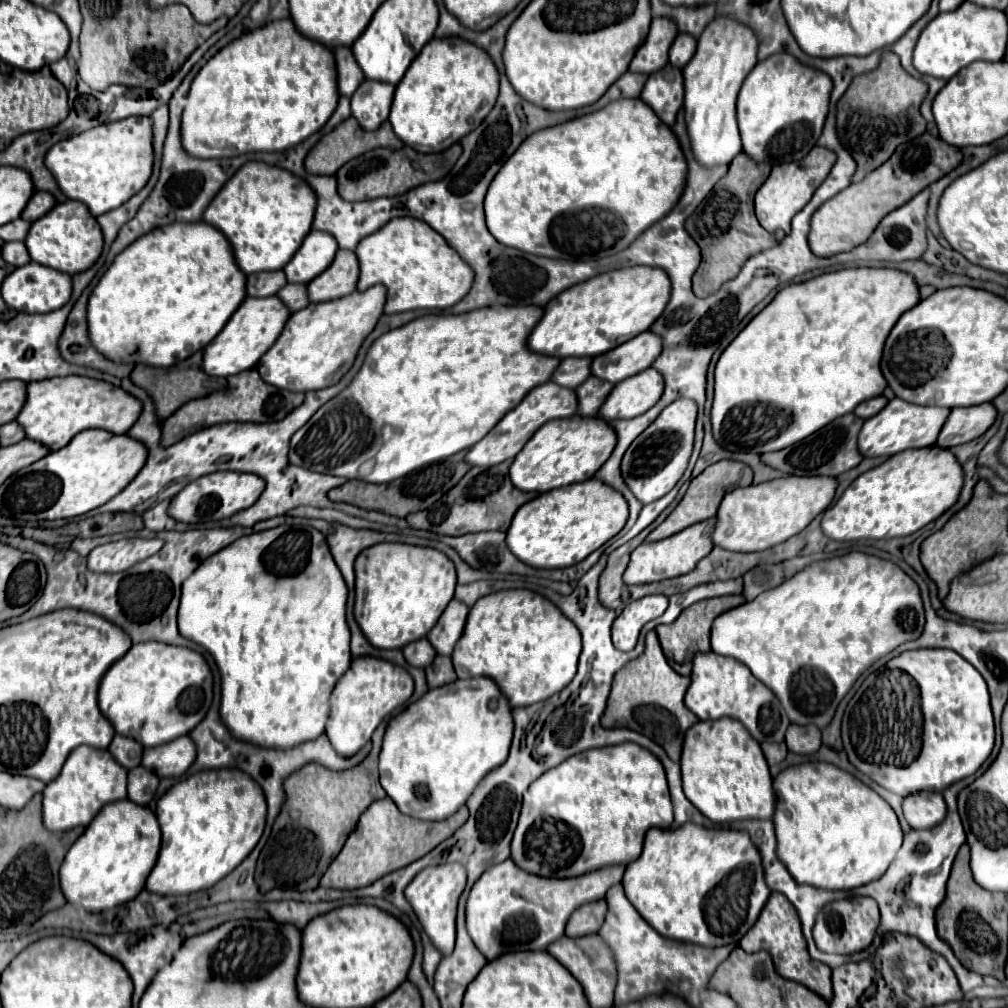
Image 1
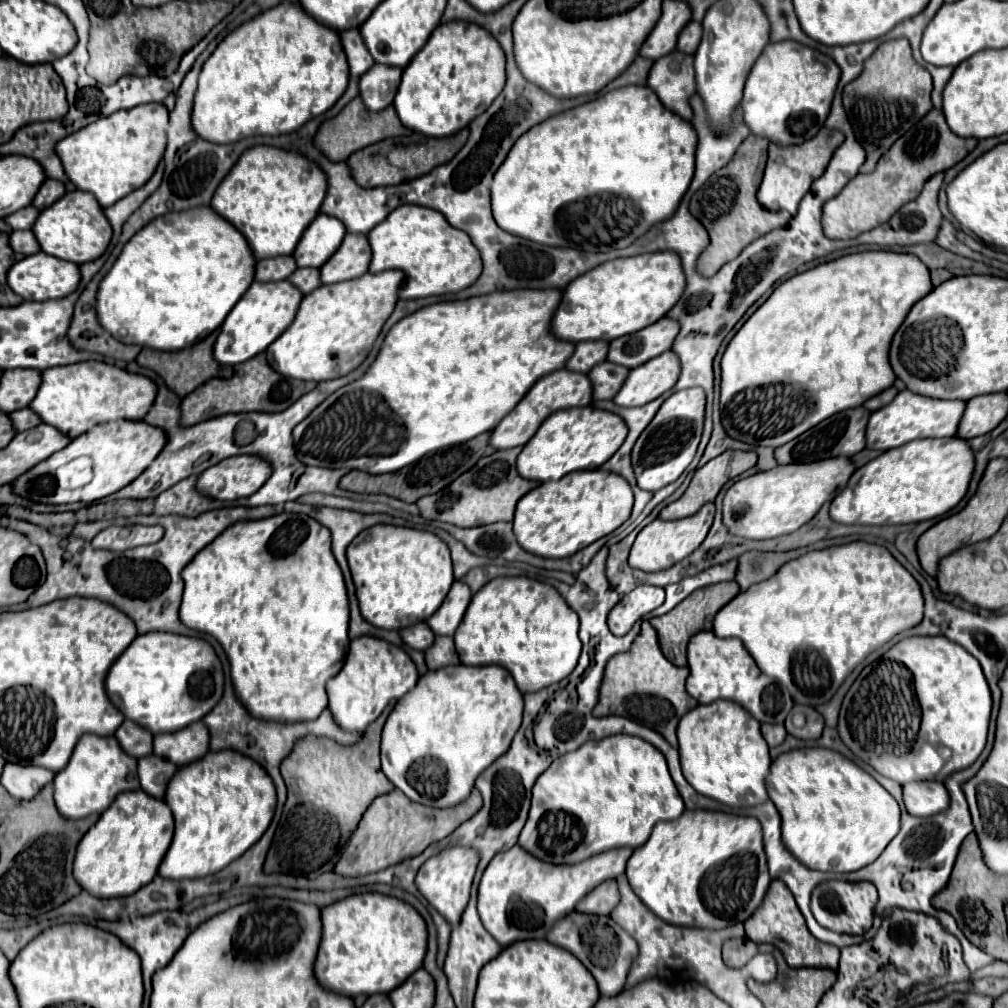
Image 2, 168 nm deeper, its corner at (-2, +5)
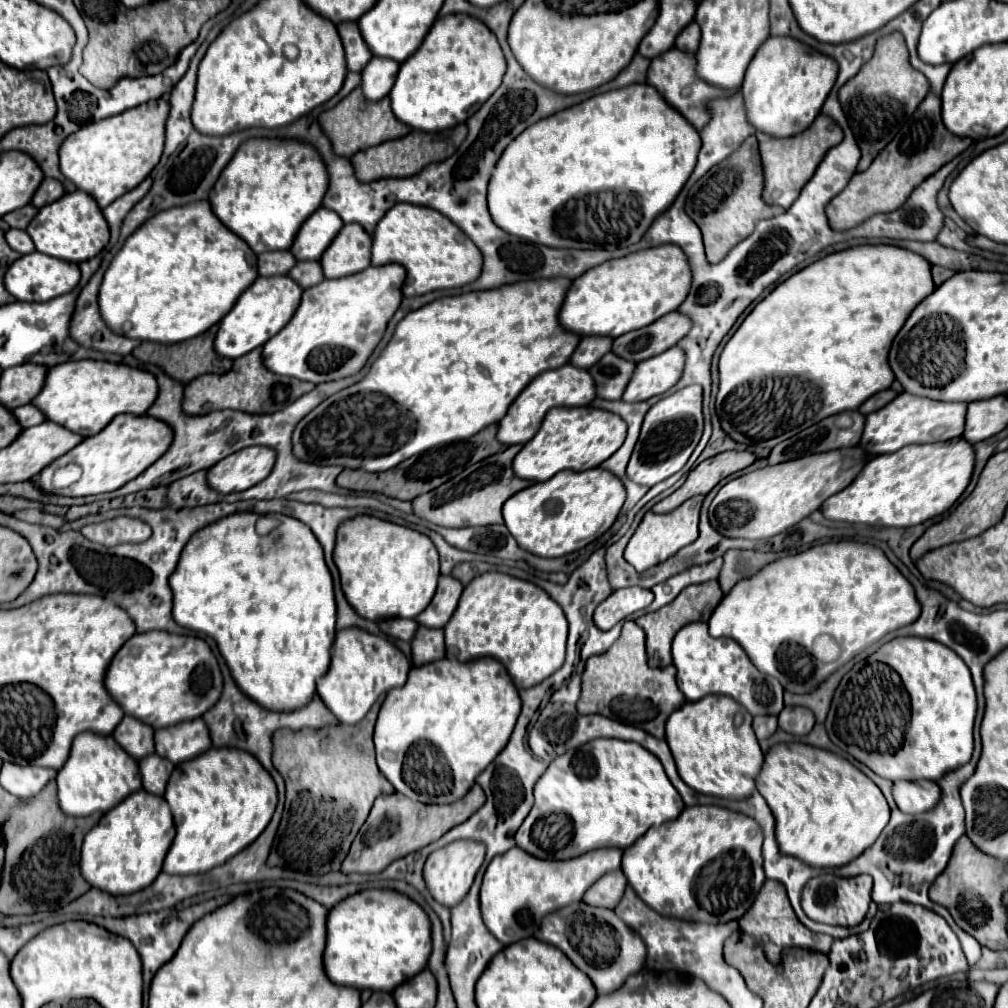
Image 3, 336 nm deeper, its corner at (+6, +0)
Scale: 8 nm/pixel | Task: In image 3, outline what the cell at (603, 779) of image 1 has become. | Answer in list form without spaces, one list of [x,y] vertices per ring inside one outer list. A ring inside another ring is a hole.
[[[594,739],[578,749],[556,757],[534,787],[536,803],[516,833],[516,845],[540,859],[572,859],[600,847],[630,847],[652,825],[678,817],[684,809],[680,793],[674,789],[656,755],[642,745],[622,739]]]

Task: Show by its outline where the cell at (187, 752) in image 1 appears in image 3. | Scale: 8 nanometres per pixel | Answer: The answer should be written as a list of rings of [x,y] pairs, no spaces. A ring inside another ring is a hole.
[[[202,717],[192,721],[182,721],[166,729],[158,729],[154,739],[156,739],[156,753],[174,763],[198,757],[200,753],[212,747],[210,731]]]

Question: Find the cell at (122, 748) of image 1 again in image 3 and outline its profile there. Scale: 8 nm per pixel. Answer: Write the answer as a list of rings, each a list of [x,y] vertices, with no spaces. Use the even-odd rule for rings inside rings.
[[[126,715],[112,735],[136,759],[154,753],[154,729],[136,717]]]

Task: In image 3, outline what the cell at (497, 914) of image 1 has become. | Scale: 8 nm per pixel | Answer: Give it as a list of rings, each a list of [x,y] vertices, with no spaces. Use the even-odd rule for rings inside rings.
[[[512,847],[510,851],[496,855],[482,881],[480,889],[480,907],[486,927],[502,941],[504,945],[528,939],[538,929],[542,917],[560,909],[562,905],[570,905],[584,897],[586,889],[594,885],[602,875],[620,867],[622,849],[606,847],[584,853],[582,857],[566,859],[566,861],[546,861],[538,859],[520,847]]]

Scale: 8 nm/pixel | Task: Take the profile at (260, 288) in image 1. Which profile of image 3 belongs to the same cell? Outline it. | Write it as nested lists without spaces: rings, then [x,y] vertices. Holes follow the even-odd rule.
[[[266,251],[258,255],[258,273],[264,277],[286,275],[296,265],[296,259],[290,251]]]

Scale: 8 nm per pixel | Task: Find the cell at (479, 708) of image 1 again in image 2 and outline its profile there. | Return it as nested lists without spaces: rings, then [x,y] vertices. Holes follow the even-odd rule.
[[[452,666],[440,668],[438,672],[426,672],[414,690],[396,702],[382,730],[382,772],[386,778],[402,790],[412,802],[430,808],[452,808],[466,800],[474,788],[474,780],[484,772],[496,758],[500,758],[514,738],[522,722],[522,694],[514,680],[502,666]],[[424,760],[436,760],[444,770],[436,774],[414,772],[412,766]]]

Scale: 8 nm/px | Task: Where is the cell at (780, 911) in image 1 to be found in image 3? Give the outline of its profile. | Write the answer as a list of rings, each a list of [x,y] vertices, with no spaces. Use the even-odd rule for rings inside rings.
[[[770,879],[762,885],[758,897],[754,899],[754,905],[746,911],[746,915],[740,917],[740,929],[746,931],[748,935],[752,935],[754,939],[758,939],[760,945],[764,945],[764,953],[772,963],[780,961],[780,953],[784,947],[808,947],[814,951],[828,953],[830,945],[832,945],[830,935],[814,933],[798,921],[792,905],[788,901],[784,885],[780,881],[770,881]]]

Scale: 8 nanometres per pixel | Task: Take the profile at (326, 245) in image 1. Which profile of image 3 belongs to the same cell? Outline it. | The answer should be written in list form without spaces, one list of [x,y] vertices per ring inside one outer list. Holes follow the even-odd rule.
[[[320,207],[312,213],[312,217],[300,227],[290,251],[298,261],[314,261],[320,259],[330,241],[342,229],[342,219],[332,209]]]

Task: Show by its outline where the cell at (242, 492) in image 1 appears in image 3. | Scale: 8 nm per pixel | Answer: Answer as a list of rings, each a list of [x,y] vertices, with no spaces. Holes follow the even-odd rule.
[[[246,447],[208,469],[208,485],[224,495],[244,491],[266,479],[274,463],[276,451],[272,447]]]

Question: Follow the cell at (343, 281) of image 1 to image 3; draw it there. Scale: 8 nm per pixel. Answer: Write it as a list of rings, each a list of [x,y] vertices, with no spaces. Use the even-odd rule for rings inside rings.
[[[346,223],[324,251],[320,263],[326,279],[346,277],[370,265],[372,237],[358,223]]]

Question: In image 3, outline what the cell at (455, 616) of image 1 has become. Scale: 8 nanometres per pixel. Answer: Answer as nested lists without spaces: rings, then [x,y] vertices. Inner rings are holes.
[[[440,575],[438,589],[430,601],[430,605],[418,615],[418,623],[426,627],[444,627],[452,613],[456,611],[458,599],[462,595],[464,585],[452,575]]]

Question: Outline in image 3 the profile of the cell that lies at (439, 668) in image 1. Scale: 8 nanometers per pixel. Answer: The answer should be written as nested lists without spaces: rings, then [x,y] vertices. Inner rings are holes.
[[[418,625],[416,635],[412,637],[410,645],[412,645],[412,663],[416,667],[442,659],[444,657],[444,631]]]

